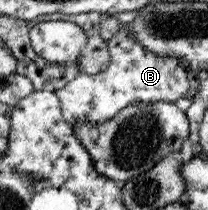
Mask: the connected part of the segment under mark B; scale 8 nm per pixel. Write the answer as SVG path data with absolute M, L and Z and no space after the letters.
M122 30L117 31L108 46L111 62L106 71L90 75L84 70L79 70L73 81L55 91L61 103L63 118L68 123L74 123L76 119L102 123L106 119L112 119L120 109L128 107L134 101L176 102L188 93L190 85L186 75L187 69L180 64L180 60L156 56Z

